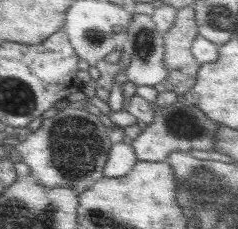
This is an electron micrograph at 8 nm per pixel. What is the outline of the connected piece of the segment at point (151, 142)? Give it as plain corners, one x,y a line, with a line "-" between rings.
182,100
173,102
165,108
154,108
153,123
139,134
131,143
138,161
163,162
174,151
189,152
191,149
201,151
216,151
216,131
221,123
211,121
197,106
183,103

